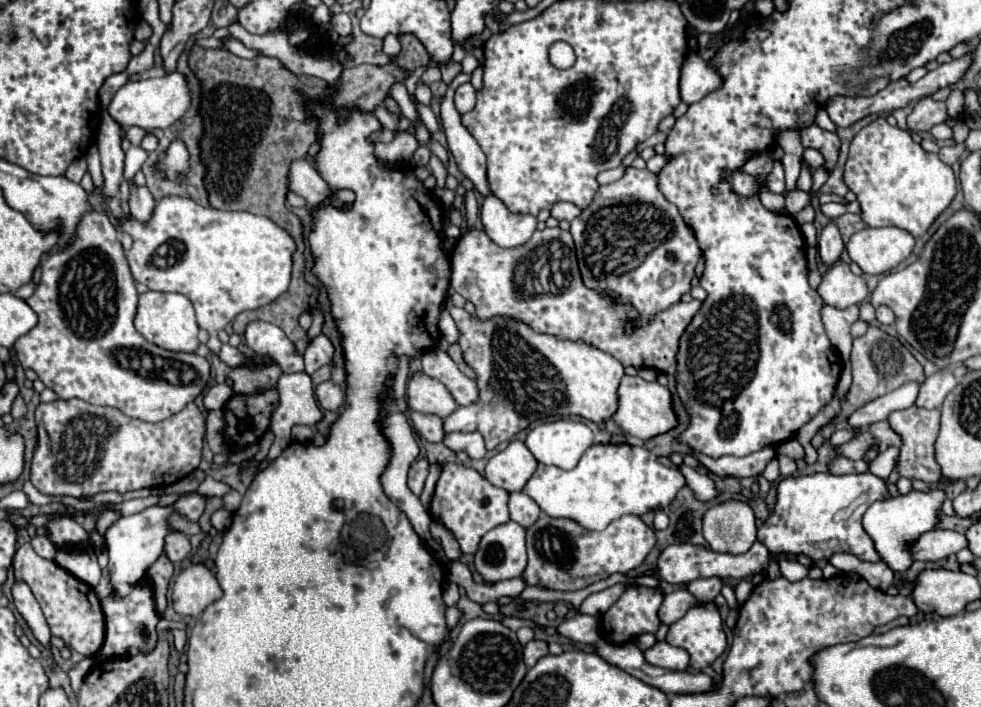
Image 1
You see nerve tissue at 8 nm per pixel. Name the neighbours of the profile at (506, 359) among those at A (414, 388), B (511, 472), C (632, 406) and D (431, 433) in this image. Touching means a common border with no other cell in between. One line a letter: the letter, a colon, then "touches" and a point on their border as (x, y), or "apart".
A: touches (451, 412)
B: touches (503, 445)
C: touches (616, 396)
D: touches (443, 426)

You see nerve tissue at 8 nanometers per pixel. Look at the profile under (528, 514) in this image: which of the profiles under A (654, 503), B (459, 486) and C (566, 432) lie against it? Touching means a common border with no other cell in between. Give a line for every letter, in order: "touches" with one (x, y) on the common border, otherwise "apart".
A: touches (533, 500)
B: touches (508, 506)
C: apart

